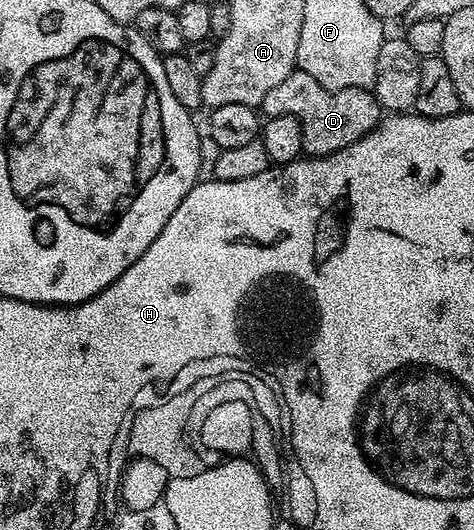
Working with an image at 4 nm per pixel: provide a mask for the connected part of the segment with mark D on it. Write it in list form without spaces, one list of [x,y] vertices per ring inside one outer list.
[[[294,70],[279,82],[279,86],[274,86],[259,108],[266,117],[291,114],[299,118],[303,126],[303,153],[306,157],[335,154],[335,150],[343,150],[343,146],[359,142],[359,138],[366,136],[383,119],[381,103],[370,89],[348,88],[332,92],[319,86],[311,74],[300,70]]]

